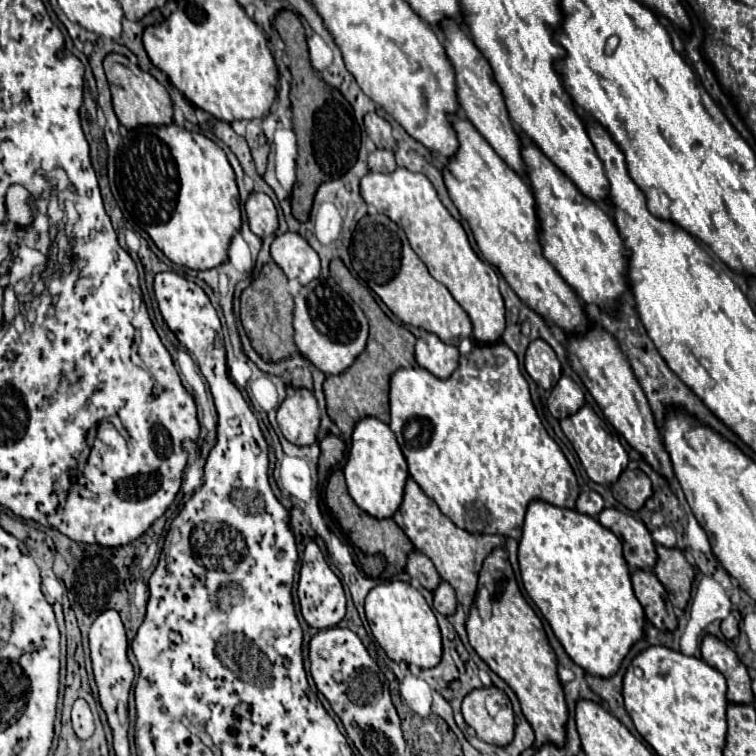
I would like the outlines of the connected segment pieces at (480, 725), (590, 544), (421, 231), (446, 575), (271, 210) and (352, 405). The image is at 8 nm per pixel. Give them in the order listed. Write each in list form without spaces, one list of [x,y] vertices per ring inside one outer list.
[[[491,688],[471,690],[461,704],[465,722],[477,732],[477,736],[493,746],[507,746],[513,740],[513,710],[507,706],[497,716],[489,716],[485,710],[485,696],[491,694]]]
[[[533,500],[527,508],[523,534],[519,538],[519,570],[529,598],[547,618],[567,656],[591,676],[613,676],[629,648],[643,636],[645,626],[643,608],[631,588],[621,540],[591,516],[583,516],[571,508],[553,506],[545,500]]]
[[[397,168],[389,174],[369,172],[361,178],[359,192],[367,204],[375,206],[379,214],[391,218],[407,234],[411,248],[425,262],[431,276],[445,284],[451,296],[469,314],[473,322],[471,339],[479,344],[493,344],[499,340],[505,330],[505,306],[499,292],[499,276],[491,264],[483,262],[473,252],[463,226],[441,204],[427,176],[409,172],[407,168]]]
[[[407,478],[403,502],[401,502],[399,510],[393,514],[393,520],[409,536],[413,546],[433,560],[439,576],[455,588],[459,604],[465,608],[471,608],[471,604],[475,600],[479,568],[481,568],[485,556],[495,546],[505,544],[505,538],[495,536],[495,534],[471,534],[471,532],[455,526],[445,514],[441,514],[439,506],[423,494],[423,490],[417,486],[417,482],[413,478]]]
[[[253,192],[245,202],[249,228],[259,238],[271,236],[277,230],[277,210],[271,198],[263,192]]]
[[[333,258],[331,266],[329,266],[331,278],[351,296],[351,300],[355,300],[355,304],[359,304],[359,308],[365,312],[367,320],[369,320],[369,340],[367,340],[367,348],[357,356],[357,360],[341,374],[333,376],[329,374],[323,382],[323,390],[325,390],[325,400],[327,400],[327,414],[329,418],[337,424],[337,428],[341,430],[341,438],[349,444],[351,440],[351,432],[353,426],[359,418],[365,416],[375,416],[381,422],[389,422],[389,378],[397,368],[411,368],[417,366],[415,356],[413,356],[413,346],[415,346],[415,336],[399,326],[393,324],[383,310],[379,308],[379,304],[375,302],[375,298],[371,296],[371,292],[361,286],[351,272],[347,270],[347,266],[343,264],[341,258]]]

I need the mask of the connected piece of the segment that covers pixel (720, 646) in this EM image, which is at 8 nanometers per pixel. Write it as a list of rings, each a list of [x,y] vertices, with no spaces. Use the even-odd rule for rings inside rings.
[[[707,634],[701,642],[703,660],[719,670],[727,680],[727,700],[735,704],[753,704],[751,678],[737,654],[719,638]]]

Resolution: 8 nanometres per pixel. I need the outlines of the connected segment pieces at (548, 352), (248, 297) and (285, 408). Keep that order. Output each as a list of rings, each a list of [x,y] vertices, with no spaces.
[[[533,340],[525,354],[527,374],[545,390],[551,390],[561,378],[561,362],[545,340]]]
[[[275,262],[263,264],[259,274],[241,294],[241,322],[253,348],[263,356],[263,360],[281,360],[283,356],[297,352],[291,328],[291,308],[293,296],[289,292],[287,276]]]
[[[289,390],[287,398],[277,408],[277,424],[283,436],[297,446],[309,446],[317,438],[319,408],[311,390]]]

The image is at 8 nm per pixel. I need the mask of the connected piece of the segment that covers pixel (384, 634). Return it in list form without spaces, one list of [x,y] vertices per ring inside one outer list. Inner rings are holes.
[[[383,582],[369,590],[365,598],[365,614],[377,644],[395,662],[415,664],[419,668],[433,668],[441,660],[441,632],[437,618],[419,590],[409,582]]]

